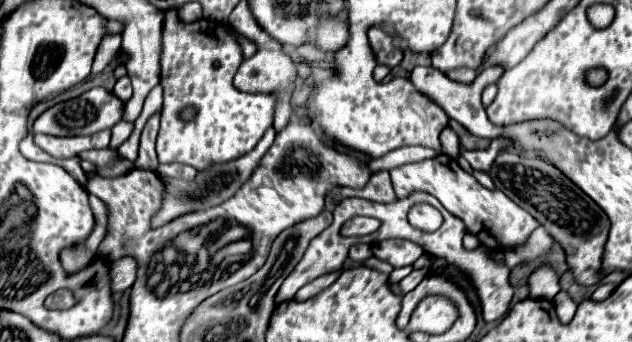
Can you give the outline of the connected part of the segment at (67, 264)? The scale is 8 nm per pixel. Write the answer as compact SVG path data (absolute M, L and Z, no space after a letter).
M90 196L90 208L95 218L95 225L90 236L82 244L65 248L60 254L62 266L67 274L74 274L86 268L86 264L90 264L106 236L108 210L104 202L100 202L96 196Z

